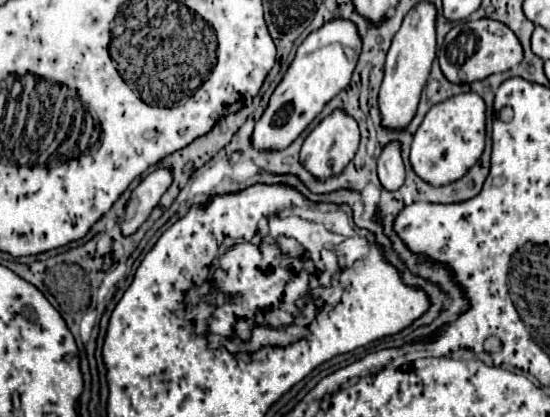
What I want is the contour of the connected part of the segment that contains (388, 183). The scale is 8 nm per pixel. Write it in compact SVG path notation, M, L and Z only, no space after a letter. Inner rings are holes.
M389 143L383 149L383 153L379 157L379 165L377 165L377 175L379 175L383 189L387 189L387 191L397 191L403 185L405 167L403 167L401 149L397 143Z

